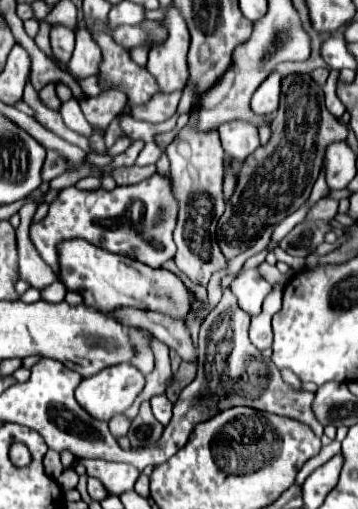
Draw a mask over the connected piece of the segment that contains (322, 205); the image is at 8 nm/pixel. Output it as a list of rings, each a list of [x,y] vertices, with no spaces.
[[[326,197],[326,199],[318,201],[318,203],[310,209],[308,217],[310,217],[310,219],[334,219],[336,213],[338,213],[338,199]]]

